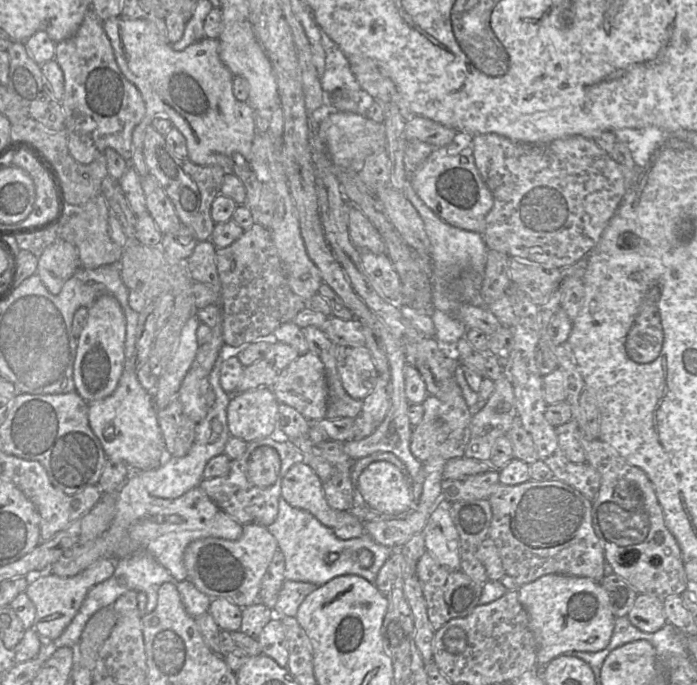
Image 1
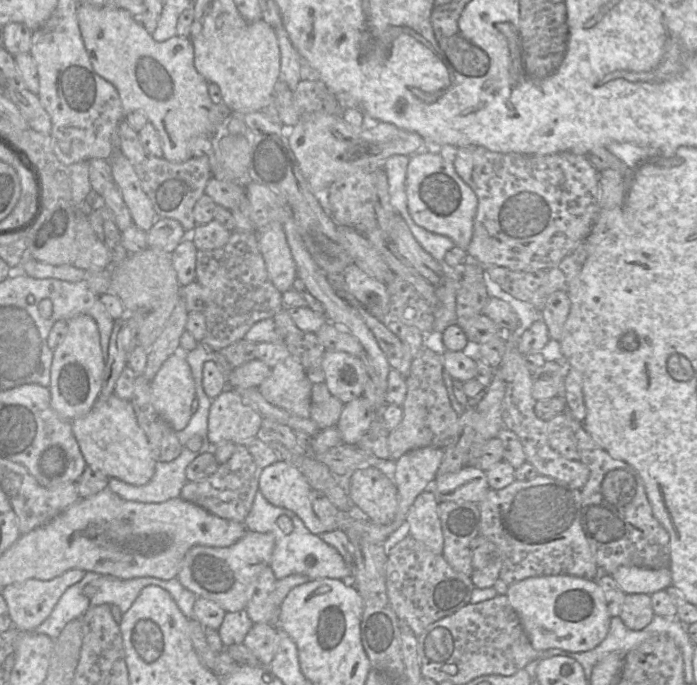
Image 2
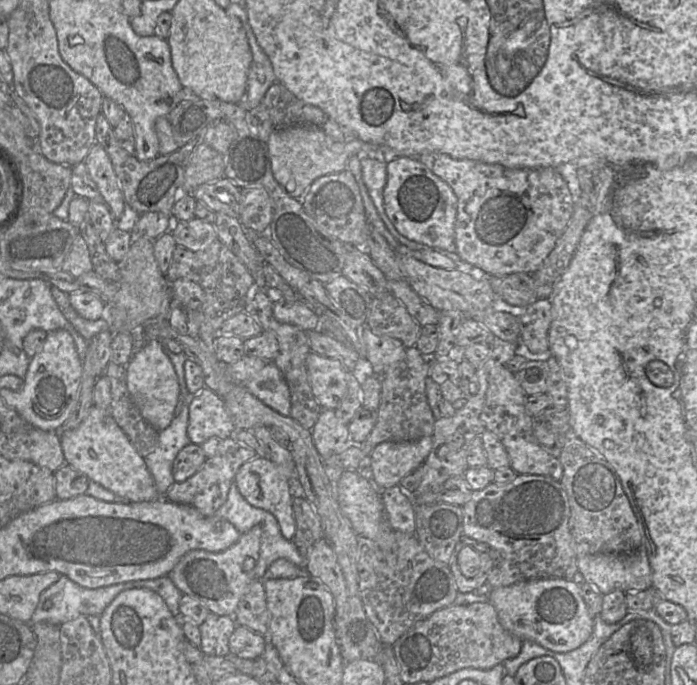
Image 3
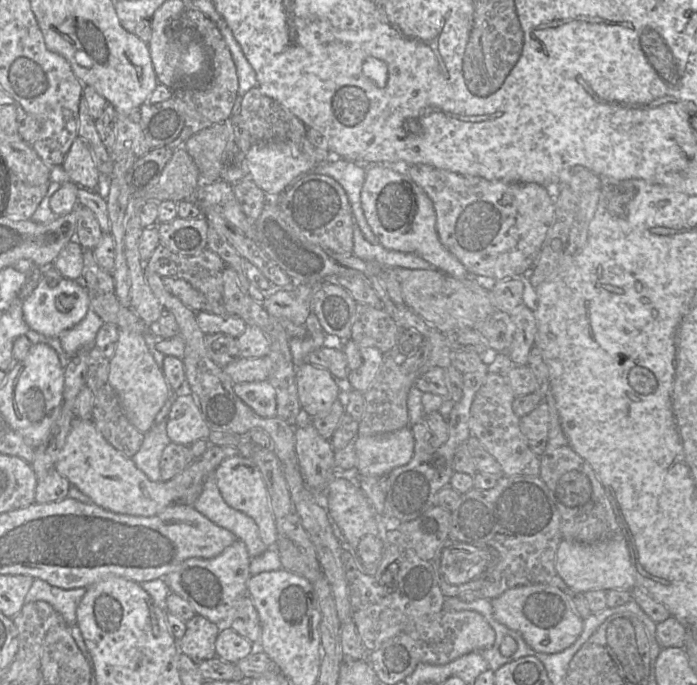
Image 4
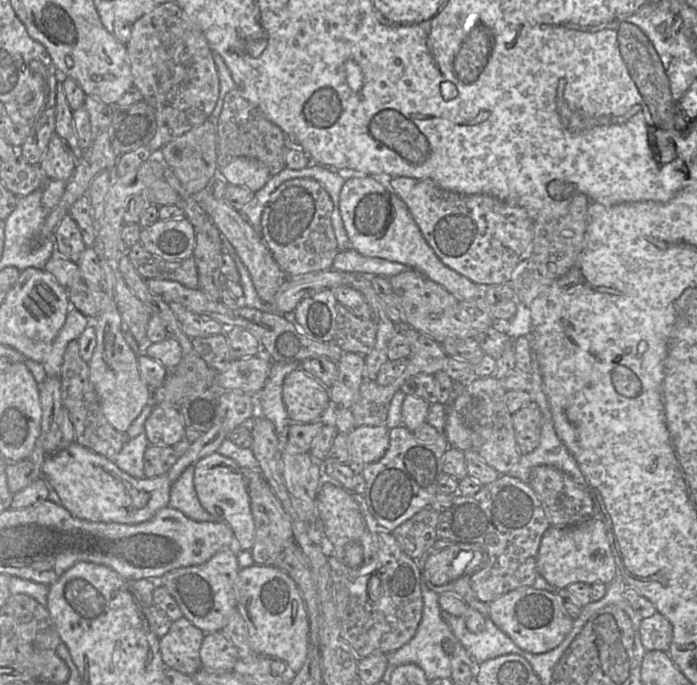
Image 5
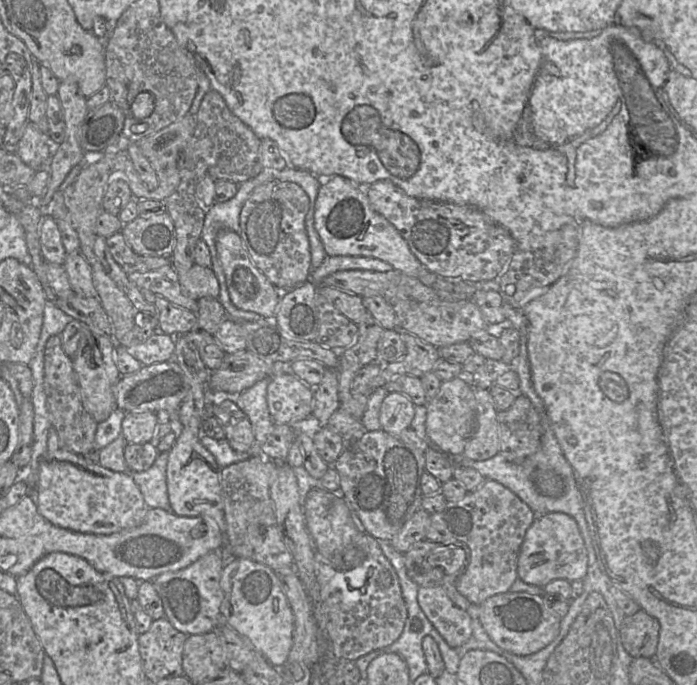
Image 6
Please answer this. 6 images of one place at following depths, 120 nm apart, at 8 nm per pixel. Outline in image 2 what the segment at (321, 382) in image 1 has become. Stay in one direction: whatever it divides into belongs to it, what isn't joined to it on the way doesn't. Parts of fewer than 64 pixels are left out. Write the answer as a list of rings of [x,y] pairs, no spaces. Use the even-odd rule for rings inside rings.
[[[290,355],[271,368],[258,390],[272,405],[310,418],[312,384],[297,357]]]

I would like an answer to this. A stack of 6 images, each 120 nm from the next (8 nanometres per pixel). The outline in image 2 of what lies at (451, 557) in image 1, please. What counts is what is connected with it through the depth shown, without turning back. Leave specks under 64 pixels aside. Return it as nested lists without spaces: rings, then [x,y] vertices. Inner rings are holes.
[[[431,490],[421,493],[410,507],[406,523],[409,536],[423,543],[433,553],[442,555],[444,539],[437,513],[439,501]]]

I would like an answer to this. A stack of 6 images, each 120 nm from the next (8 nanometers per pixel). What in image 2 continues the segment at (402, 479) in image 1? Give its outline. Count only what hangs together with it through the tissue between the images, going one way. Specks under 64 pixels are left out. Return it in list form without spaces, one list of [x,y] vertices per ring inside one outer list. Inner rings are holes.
[[[377,468],[351,471],[349,497],[351,503],[376,524],[392,522],[399,507],[395,484]]]

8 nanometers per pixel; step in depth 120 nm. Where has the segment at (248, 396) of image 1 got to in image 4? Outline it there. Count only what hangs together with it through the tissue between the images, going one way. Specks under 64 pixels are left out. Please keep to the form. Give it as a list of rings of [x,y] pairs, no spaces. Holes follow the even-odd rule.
[[[180,395],[174,400],[166,419],[166,431],[171,443],[186,446],[207,439],[211,433],[191,395]]]

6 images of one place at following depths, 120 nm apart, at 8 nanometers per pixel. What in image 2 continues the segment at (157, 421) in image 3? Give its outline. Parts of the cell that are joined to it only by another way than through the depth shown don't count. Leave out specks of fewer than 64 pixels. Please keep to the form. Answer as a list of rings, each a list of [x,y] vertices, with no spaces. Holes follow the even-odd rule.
[[[178,351],[170,356],[150,382],[152,405],[175,431],[188,425],[198,407],[195,382],[185,353]]]

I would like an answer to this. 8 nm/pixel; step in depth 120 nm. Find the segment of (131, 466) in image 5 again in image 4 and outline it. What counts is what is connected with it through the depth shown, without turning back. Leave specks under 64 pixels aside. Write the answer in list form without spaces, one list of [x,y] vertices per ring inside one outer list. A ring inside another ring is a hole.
[[[171,391],[166,403],[156,415],[153,427],[144,433],[139,451],[131,457],[137,468],[151,481],[162,481],[160,459],[165,447],[171,443],[166,431],[166,419],[176,398],[177,396]]]

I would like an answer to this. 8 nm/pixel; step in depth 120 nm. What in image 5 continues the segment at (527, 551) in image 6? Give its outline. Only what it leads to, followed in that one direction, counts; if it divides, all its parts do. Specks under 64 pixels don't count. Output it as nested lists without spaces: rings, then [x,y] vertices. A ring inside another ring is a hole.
[[[595,518],[567,527],[549,527],[544,533],[537,557],[539,576],[559,589],[573,583],[610,584],[617,577],[615,558],[604,524]]]

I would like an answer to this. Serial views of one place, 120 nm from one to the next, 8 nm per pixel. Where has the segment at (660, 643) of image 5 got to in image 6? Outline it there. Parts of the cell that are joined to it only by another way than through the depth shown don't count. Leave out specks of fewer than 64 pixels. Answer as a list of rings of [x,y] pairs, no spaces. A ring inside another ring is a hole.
[[[640,609],[635,614],[624,617],[619,633],[623,647],[632,658],[654,659],[659,630],[658,621]]]

